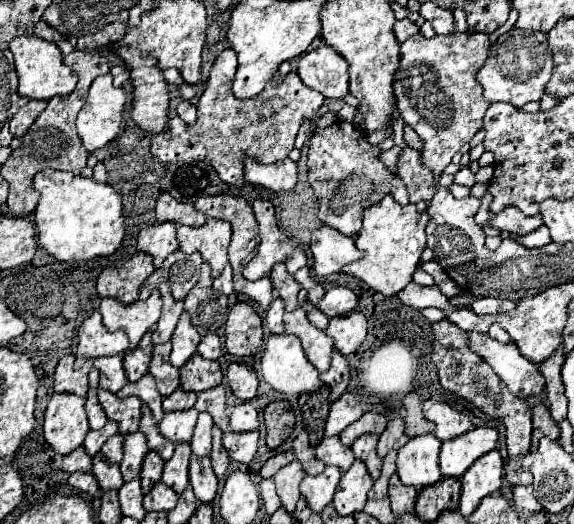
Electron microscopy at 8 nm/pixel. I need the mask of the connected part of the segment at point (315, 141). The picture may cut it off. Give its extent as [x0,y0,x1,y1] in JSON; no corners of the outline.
[309,122,409,236]

